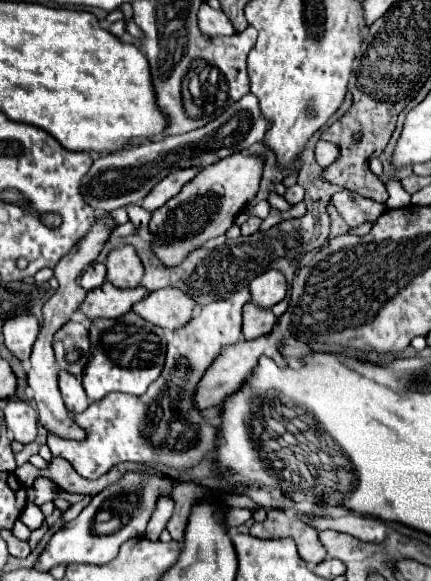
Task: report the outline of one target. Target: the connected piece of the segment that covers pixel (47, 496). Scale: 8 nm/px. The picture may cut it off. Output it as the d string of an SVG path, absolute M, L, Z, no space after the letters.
M38 476L36 482L34 482L34 486L36 486L36 500L34 502L38 506L44 504L44 502L48 502L48 500L54 500L54 496L60 496L62 494L60 486L54 484L54 480L44 478L44 476Z

